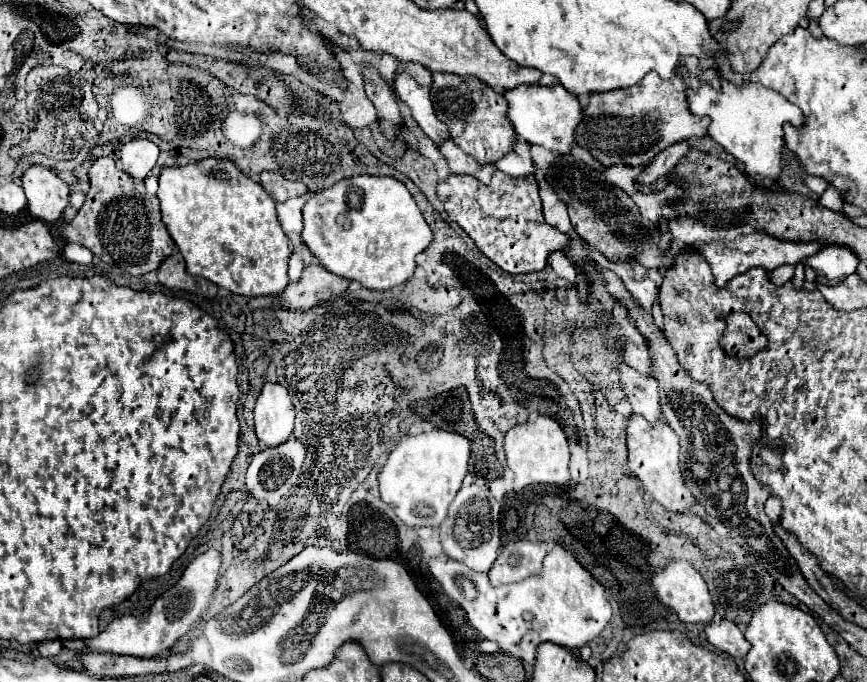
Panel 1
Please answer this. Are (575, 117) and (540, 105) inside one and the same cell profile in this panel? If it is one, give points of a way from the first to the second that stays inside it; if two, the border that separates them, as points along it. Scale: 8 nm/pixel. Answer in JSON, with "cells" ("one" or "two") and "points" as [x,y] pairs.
{"cells":"one","points":[[559,111]]}

